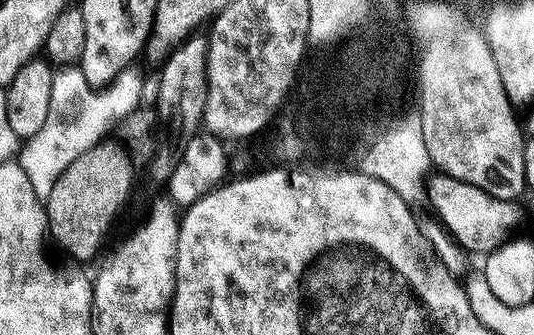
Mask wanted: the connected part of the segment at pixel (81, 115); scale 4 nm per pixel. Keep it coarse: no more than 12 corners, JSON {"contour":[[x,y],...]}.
{"contour":[[132,67],[109,85],[53,72],[50,108],[18,160],[50,187],[131,118]]}

